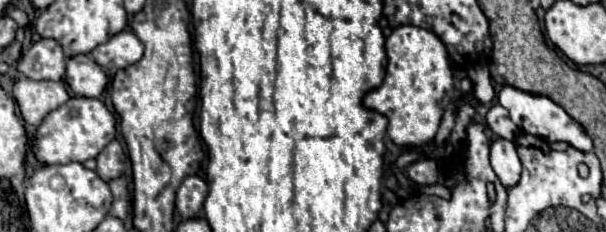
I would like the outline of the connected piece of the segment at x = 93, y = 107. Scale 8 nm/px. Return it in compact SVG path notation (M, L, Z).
M70 98L60 108L52 110L36 130L32 152L42 164L68 164L96 158L98 152L116 136L114 116L98 98Z

